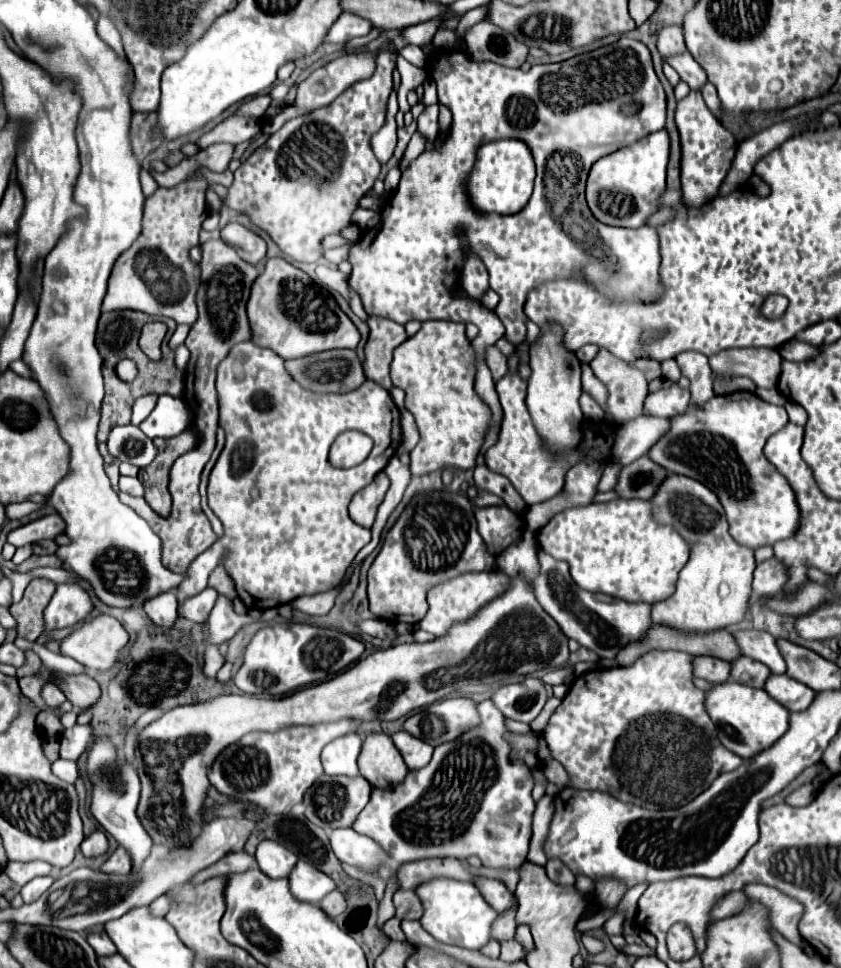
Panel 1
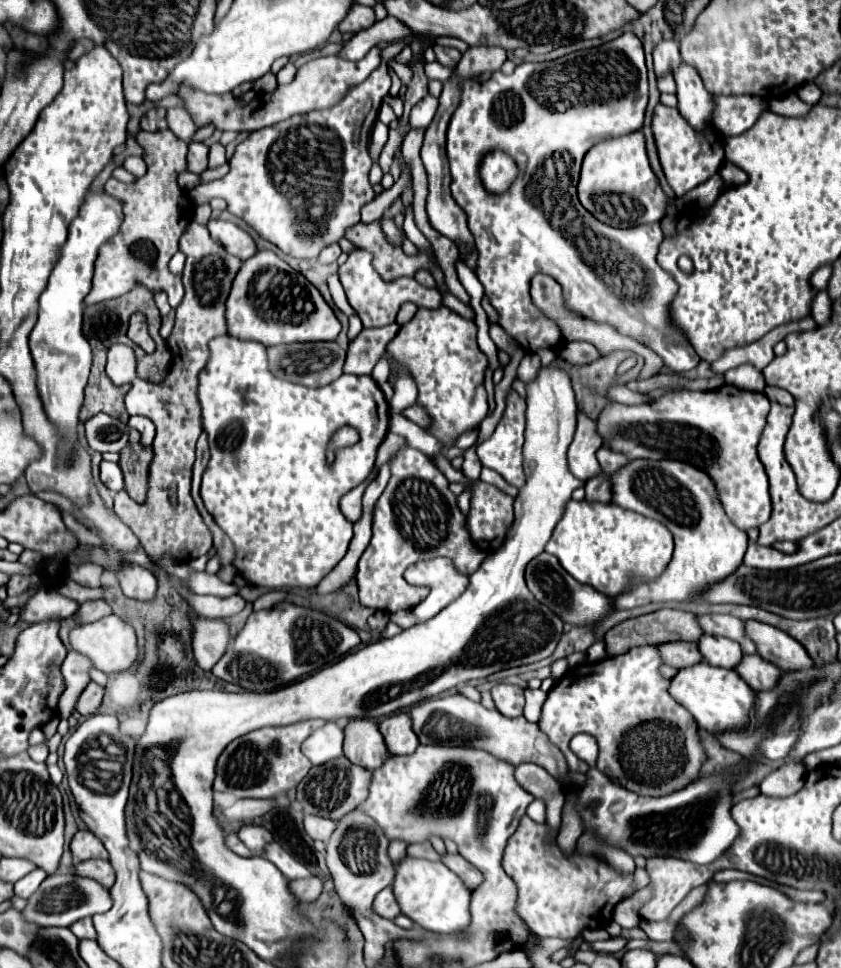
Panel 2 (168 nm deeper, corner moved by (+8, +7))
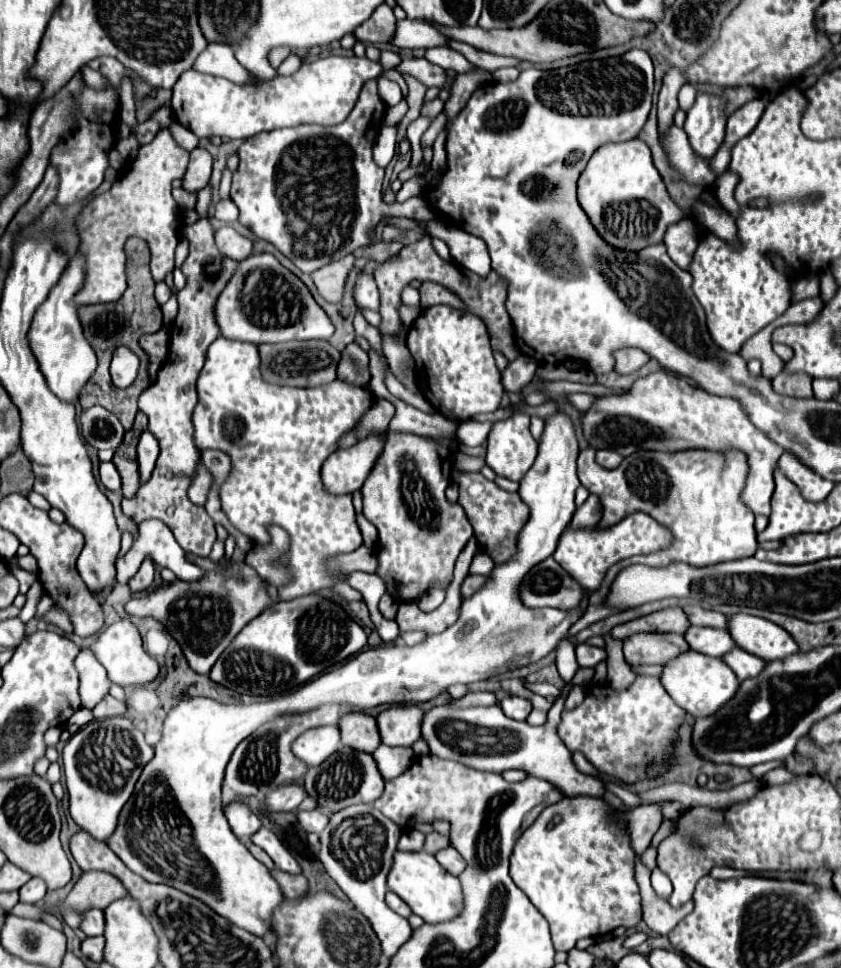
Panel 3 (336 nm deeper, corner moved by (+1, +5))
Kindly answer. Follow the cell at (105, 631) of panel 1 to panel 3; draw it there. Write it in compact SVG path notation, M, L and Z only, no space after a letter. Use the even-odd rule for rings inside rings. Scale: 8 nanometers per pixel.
M121 619L119 623L113 623L113 625L105 627L103 631L99 631L95 637L95 643L91 645L91 651L95 653L99 663L107 669L109 679L115 685L121 685L121 687L145 685L145 683L155 681L159 675L157 661L145 653L143 645L141 645L141 635L129 619Z

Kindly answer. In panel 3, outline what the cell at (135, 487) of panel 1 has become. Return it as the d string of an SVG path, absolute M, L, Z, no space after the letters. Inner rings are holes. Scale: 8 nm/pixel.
M99 463L99 479L109 491L121 491L121 477L113 463Z

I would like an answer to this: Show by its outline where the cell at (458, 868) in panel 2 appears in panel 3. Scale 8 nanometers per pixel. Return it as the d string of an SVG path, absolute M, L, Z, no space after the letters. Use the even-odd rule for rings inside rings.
M445 847L445 849L437 851L435 859L437 859L439 865L441 865L443 869L447 869L451 875L459 875L459 873L465 869L465 861L463 861L463 857L461 857L459 851L453 849L453 847Z

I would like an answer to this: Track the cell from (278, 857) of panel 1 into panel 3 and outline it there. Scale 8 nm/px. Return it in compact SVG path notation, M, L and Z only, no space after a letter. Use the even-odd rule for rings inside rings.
M231 801L223 807L223 811L225 811L225 817L227 817L233 833L241 841L247 841L261 827L259 817L251 811L251 807L245 801Z

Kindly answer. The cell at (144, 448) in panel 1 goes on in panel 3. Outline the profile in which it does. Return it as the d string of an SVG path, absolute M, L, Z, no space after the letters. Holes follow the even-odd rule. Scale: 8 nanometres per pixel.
M89 407L79 417L83 439L95 449L117 449L123 441L123 425L105 407Z

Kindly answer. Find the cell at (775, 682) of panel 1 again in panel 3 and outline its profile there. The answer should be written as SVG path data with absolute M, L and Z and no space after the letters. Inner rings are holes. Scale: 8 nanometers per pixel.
M739 647L729 651L729 655L725 655L723 661L733 669L733 673L737 675L739 681L749 679L749 677L757 677L761 673L761 669L765 667L763 659L759 659L755 655L749 655L747 651L743 651Z

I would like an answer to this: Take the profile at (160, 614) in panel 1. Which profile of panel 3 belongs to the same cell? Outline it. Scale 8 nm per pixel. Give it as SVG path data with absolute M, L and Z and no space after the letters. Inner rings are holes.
M145 559L141 569L129 579L129 587L131 591L139 593L139 591L145 591L153 585L153 575L155 575L155 563L151 559Z

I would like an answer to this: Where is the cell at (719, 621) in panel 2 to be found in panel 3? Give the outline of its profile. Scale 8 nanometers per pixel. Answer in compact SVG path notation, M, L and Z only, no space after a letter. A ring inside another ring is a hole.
M685 605L685 615L691 625L701 625L701 627L717 627L717 629L727 629L727 615L713 611L713 609L703 609L699 605Z

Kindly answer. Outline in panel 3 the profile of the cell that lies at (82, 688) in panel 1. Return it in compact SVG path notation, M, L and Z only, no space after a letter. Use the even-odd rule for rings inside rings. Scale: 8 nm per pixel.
M107 695L95 709L93 709L93 715L95 719L107 719L107 717L115 717L115 715L125 715L127 711L127 705L113 699L111 695Z

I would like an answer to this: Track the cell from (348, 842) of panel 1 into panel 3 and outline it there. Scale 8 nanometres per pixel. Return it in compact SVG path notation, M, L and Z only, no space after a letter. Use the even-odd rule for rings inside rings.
M297 811L297 819L299 825L307 831L307 833L321 833L325 829L325 825L329 823L329 819L321 813L321 811Z

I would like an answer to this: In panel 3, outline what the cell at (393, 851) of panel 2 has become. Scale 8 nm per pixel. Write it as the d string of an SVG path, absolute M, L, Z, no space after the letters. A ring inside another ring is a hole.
M409 829L409 831L405 831L405 835L401 835L397 849L399 851L419 851L419 849L423 849L423 843L425 843L425 833Z

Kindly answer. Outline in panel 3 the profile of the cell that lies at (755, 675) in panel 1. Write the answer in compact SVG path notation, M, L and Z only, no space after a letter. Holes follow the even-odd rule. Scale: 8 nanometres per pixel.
M691 625L683 637L693 651L699 651L699 653L705 653L711 657L721 657L735 647L735 643L727 631L711 629L711 627L693 627Z

